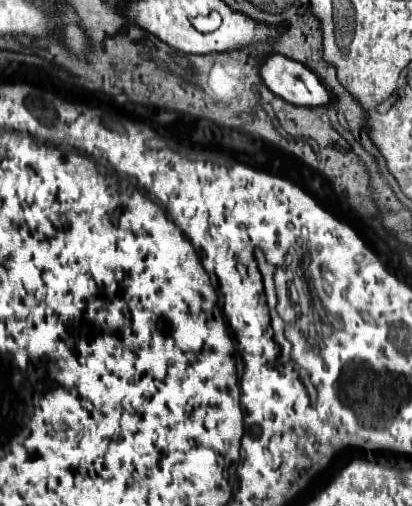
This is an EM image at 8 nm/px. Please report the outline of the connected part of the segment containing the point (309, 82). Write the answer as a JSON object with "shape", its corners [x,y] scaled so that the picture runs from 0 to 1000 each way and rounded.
{"shape":[[[655,107],[626,138],[650,178],[718,209],[782,209],[806,202],[806,186],[777,166],[777,154],[684,107]]]}

